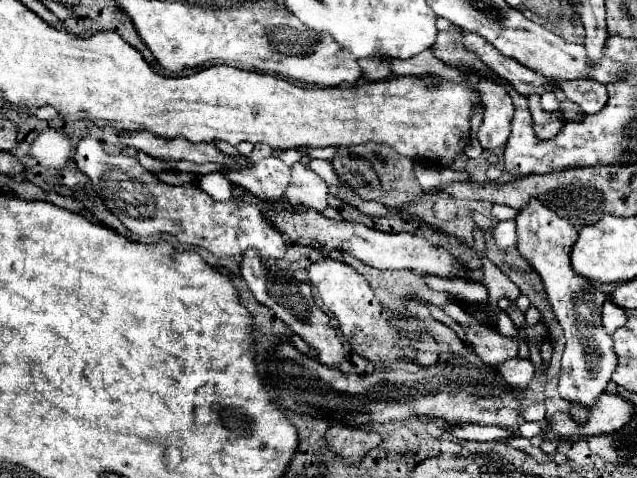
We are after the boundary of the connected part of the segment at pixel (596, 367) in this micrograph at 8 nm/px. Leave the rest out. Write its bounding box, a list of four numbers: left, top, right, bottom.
[514,198,618,410]

